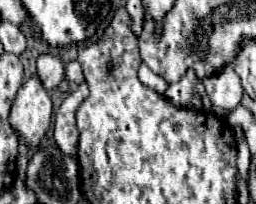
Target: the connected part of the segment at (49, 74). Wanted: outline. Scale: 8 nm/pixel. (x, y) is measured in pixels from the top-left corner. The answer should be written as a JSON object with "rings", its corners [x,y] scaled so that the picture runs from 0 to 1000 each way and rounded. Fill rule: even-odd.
{"rings":[[[176,265],[152,275],[145,294],[145,373],[160,392],[160,412],[176,422],[176,441],[207,441],[230,422],[230,402],[246,392],[254,363],[254,324],[238,314],[238,294],[223,275]]]}

